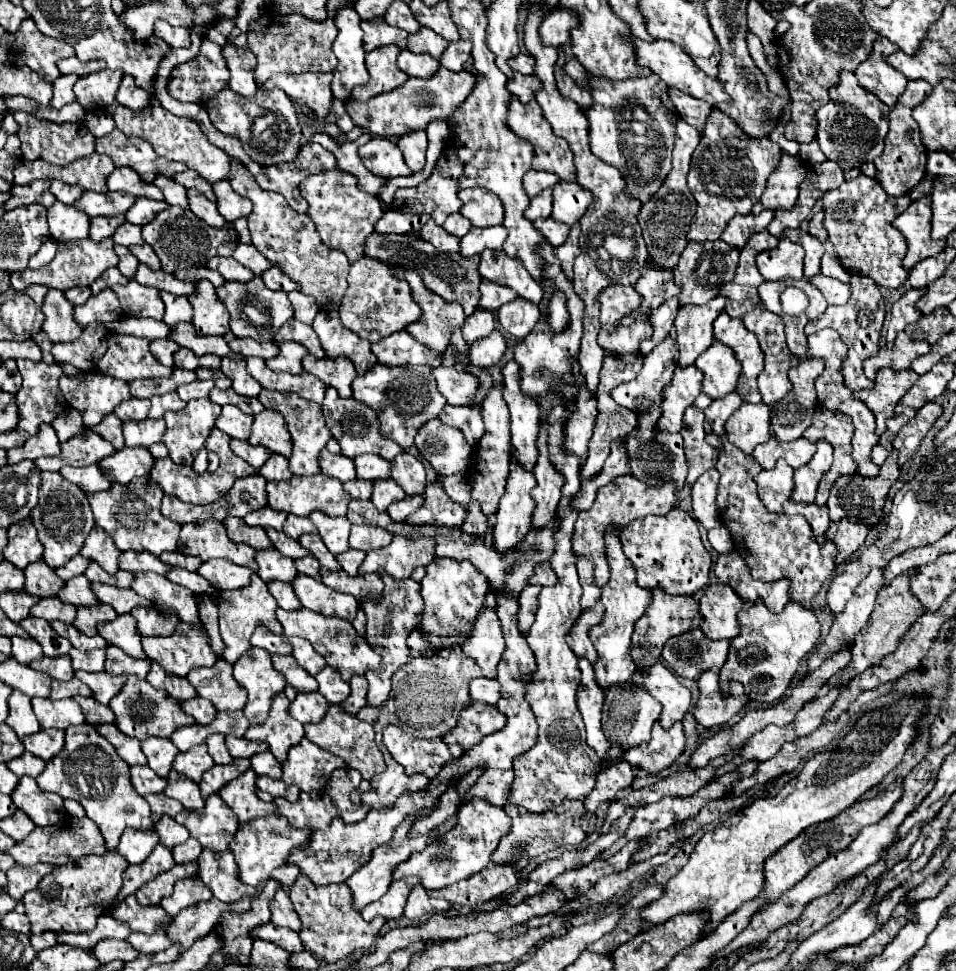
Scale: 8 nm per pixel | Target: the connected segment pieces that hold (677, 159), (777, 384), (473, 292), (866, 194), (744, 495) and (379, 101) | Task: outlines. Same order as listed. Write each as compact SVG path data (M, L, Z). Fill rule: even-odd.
M679 120L677 134L675 134L675 148L673 148L673 170L667 174L667 178L663 180L659 190L651 196L651 200L641 206L641 212L639 212L639 226L643 230L643 238L649 250L647 262L663 270L673 270L679 262L683 248L687 246L687 232L697 208L697 202L687 188L687 172L689 172L691 154L697 148L699 138L701 134L693 126Z
M767 230L759 232L759 234L753 234L747 242L747 246L741 250L741 256L739 256L739 266L737 266L737 274L735 274L735 280L729 282L727 286L721 286L719 288L719 294L729 298L727 304L725 304L725 312L733 318L741 318L745 328L749 332L753 332L761 344L761 350L765 354L765 368L759 376L759 390L761 390L761 396L763 396L763 404L773 404L777 400L781 400L789 390L791 390L791 382L787 382L787 372L791 366L799 364L799 358L791 356L791 352L787 350L787 344L785 344L785 338L783 338L783 320L777 316L777 314L771 314L765 310L763 302L759 302L759 296L757 296L757 288L759 284L763 284L765 280L761 278L757 266L755 266L755 256L767 248L775 248L777 246L777 238L771 236Z
M377 232L367 236L365 256L375 258L375 260L385 262L385 264L391 264L391 266L415 268L431 292L439 294L447 302L457 300L463 306L465 316L469 316L477 308L479 284L481 284L479 256L463 258L459 252L445 254L445 252L437 252L429 242L425 242L421 238L413 240L413 236L405 236L405 234L377 234Z
M865 174L823 194L823 224L829 232L829 242L835 246L841 264L851 274L869 276L877 286L883 288L899 288L909 278L909 270L903 270L901 266L901 260L907 254L907 242L893 228L893 220L907 210L909 204L911 198L907 194L891 198L889 194L883 194L879 182Z
M725 442L715 468L721 474L717 486L717 510L721 514L721 522L731 534L735 550L749 566L751 576L763 582L777 582L787 578L791 582L790 601L807 604L813 600L821 584L834 574L834 559L837 555L835 544L830 540L823 545L817 544L805 518L771 514L765 510L765 506L759 502L753 482L753 478L761 472L761 466L751 454L743 454L743 450Z
M441 68L433 78L409 78L403 86L399 86L399 90L379 94L367 102L351 100L345 104L345 108L353 122L361 128L367 128L369 134L395 138L405 134L407 130L425 130L427 124L435 118L449 118L473 92L475 82L477 78L467 70L451 72L447 68Z

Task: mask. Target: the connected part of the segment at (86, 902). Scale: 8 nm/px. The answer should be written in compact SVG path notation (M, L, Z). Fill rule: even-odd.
M87 854L79 860L73 860L69 864L57 866L53 872L49 872L35 890L27 892L23 896L25 914L31 922L31 934L41 932L83 932L93 930L95 922L101 914L109 912L123 882L123 872L129 866L129 862L117 854Z

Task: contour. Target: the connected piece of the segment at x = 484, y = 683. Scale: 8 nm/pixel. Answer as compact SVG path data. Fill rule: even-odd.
M485 678L471 680L471 684L469 684L469 696L473 700L483 700L483 702L495 706L495 702L499 700L499 682L485 680Z

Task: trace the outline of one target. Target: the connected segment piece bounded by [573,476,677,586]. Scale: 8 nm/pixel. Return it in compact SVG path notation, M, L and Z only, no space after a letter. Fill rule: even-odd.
M619 476L611 484L599 488L597 498L589 510L583 510L579 514L579 522L575 524L575 540L573 540L573 550L577 556L585 556L591 562L595 562L595 584L603 586L609 580L609 566L607 566L607 556L605 556L605 532L609 526L619 526L623 528L627 522L635 518L643 518L647 514L667 514L675 506L675 482L665 482L659 488L647 486L645 482L637 480L635 476Z

